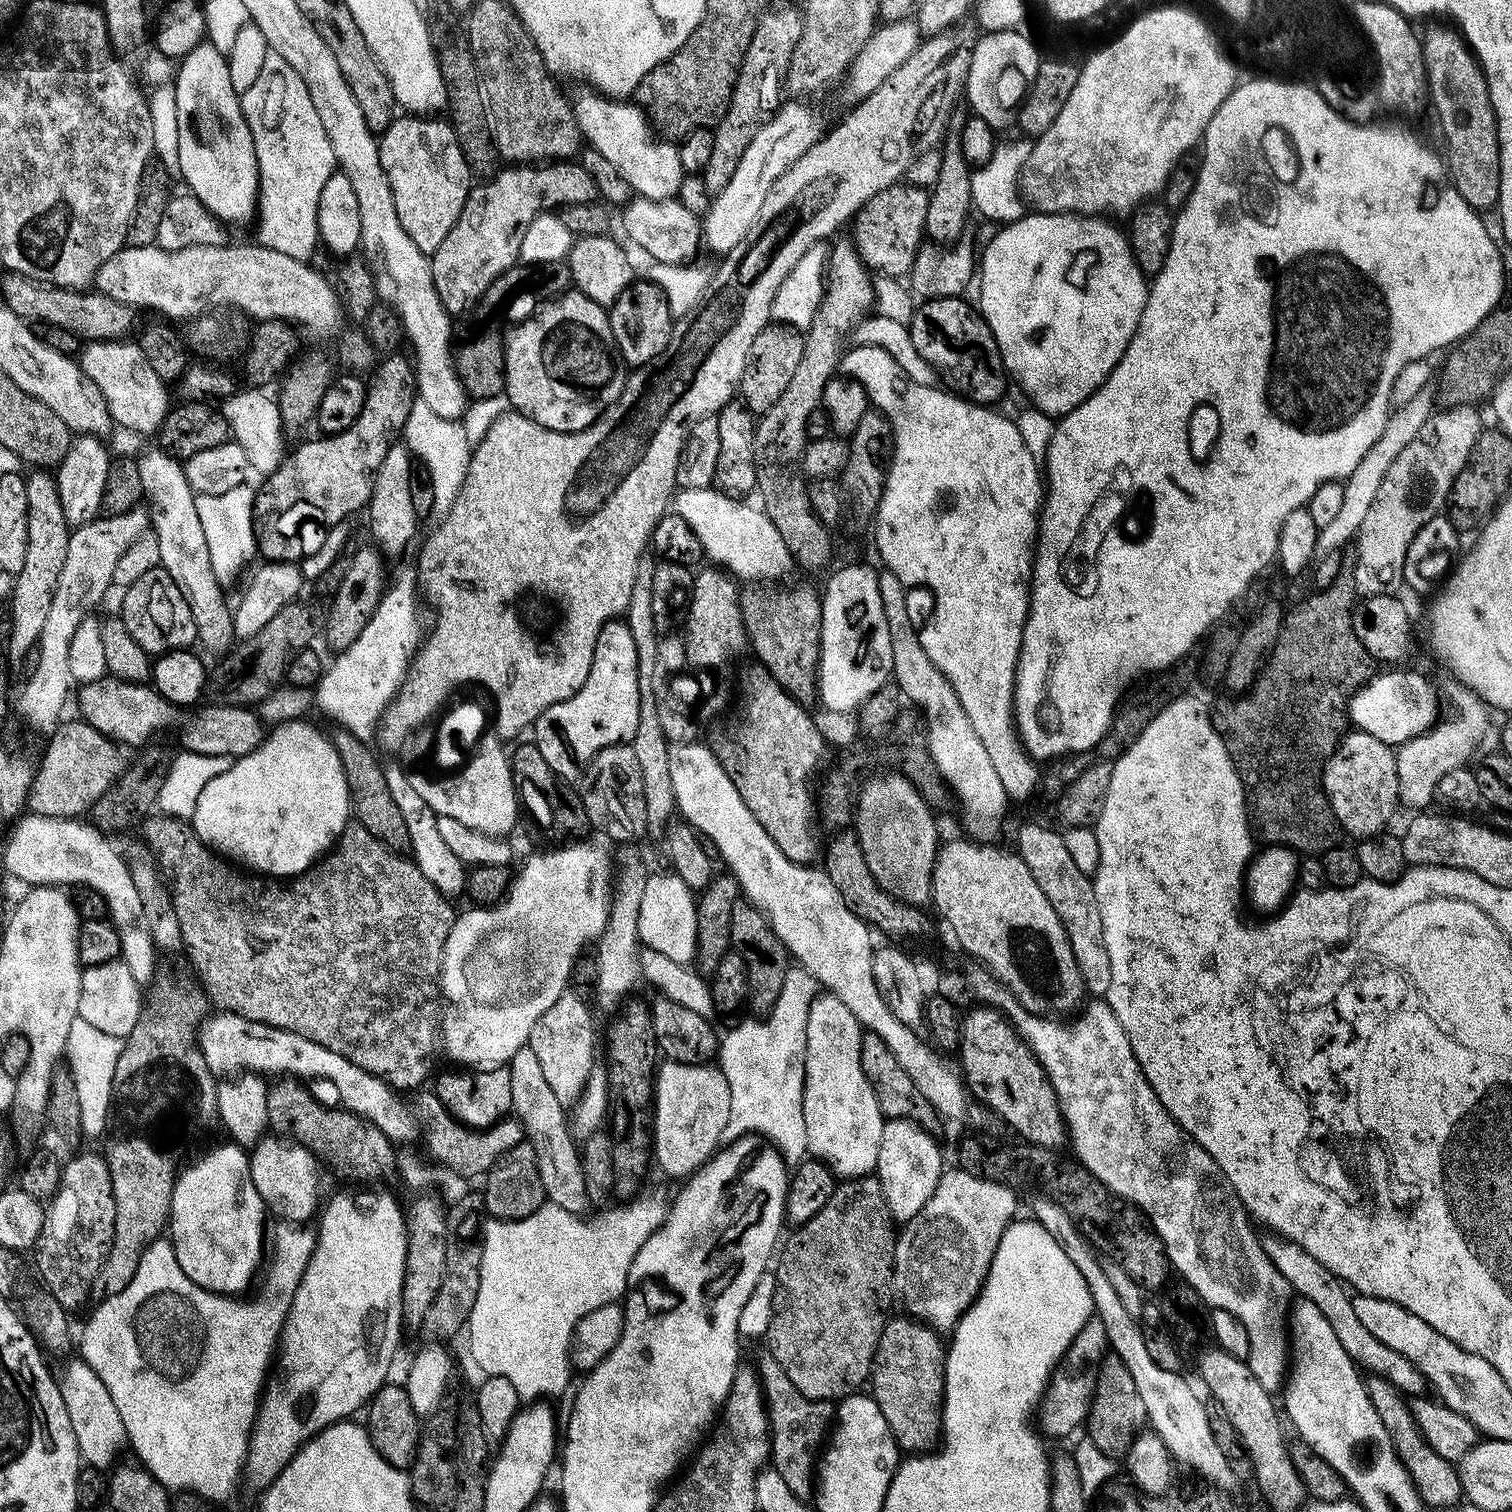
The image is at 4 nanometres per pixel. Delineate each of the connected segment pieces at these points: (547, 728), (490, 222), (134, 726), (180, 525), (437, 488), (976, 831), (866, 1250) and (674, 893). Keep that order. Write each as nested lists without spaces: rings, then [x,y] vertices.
[[[617,618],[608,621],[598,634],[598,642],[594,646],[594,662],[590,666],[590,674],[586,678],[582,690],[578,690],[570,698],[550,706],[536,720],[536,749],[542,754],[546,766],[550,766],[553,774],[561,781],[573,782],[584,772],[584,767],[595,761],[596,755],[604,747],[631,742],[634,730],[638,730],[638,650],[634,648],[634,634],[630,634],[627,623]]]
[[[548,162],[543,166],[504,166],[506,168],[501,167],[485,187],[478,184],[469,191],[462,214],[451,227],[450,233],[446,234],[445,241],[430,256],[435,290],[449,315],[458,316],[466,308],[475,307],[494,278],[513,268],[520,260],[523,235],[526,234],[528,223],[538,212],[555,209],[555,204],[586,204],[597,199],[596,179],[587,167],[584,169],[576,163],[578,162]]]
[[[105,678],[81,683],[79,688],[79,715],[90,726],[94,726],[94,730],[98,730],[103,736],[111,737],[121,745],[147,745],[155,737],[152,736],[155,732],[170,727],[176,720],[177,706],[162,698],[162,694],[157,692],[155,687],[144,682],[128,683],[125,680]]]
[[[155,446],[146,451],[141,457],[137,457],[139,466],[139,478],[142,479],[143,495],[149,500],[148,515],[151,531],[158,538],[159,560],[162,568],[167,570],[170,578],[177,582],[178,588],[182,590],[184,597],[188,598],[188,605],[197,629],[197,641],[200,646],[212,652],[225,653],[235,641],[235,619],[231,607],[224,600],[222,588],[218,582],[218,572],[214,561],[212,544],[209,537],[204,534],[202,524],[196,510],[196,494],[189,486],[189,480],[185,476],[183,463],[169,451]]]
[[[421,402],[413,404],[408,415],[406,444],[411,455],[420,460],[429,474],[434,490],[434,502],[437,509],[447,510],[452,507],[460,487],[468,477],[468,461],[471,460],[473,449],[470,447],[464,428],[460,422],[442,418],[438,413]]]
[[[887,570],[879,573],[879,593],[882,594],[883,609],[886,610],[887,625],[890,626],[891,652],[893,655],[893,673],[897,684],[900,685],[901,693],[911,703],[924,713],[927,718],[929,732],[929,751],[933,756],[934,762],[939,768],[944,781],[951,788],[953,795],[960,800],[960,822],[963,832],[969,839],[976,843],[997,843],[1004,830],[1006,816],[1009,805],[990,804],[990,796],[998,798],[1005,797],[1005,790],[1002,782],[999,781],[998,774],[995,773],[994,762],[990,759],[990,754],[986,751],[986,746],[982,744],[975,733],[974,724],[970,718],[966,717],[966,712],[961,708],[961,702],[958,700],[957,692],[953,690],[952,685],[945,678],[943,673],[934,666],[930,656],[922,646],[917,625],[914,626],[912,616],[908,610],[906,600],[906,586],[901,583],[899,578],[893,572]]]
[[[869,1174],[867,1176],[848,1178],[843,1182],[837,1183],[830,1202],[826,1202],[826,1206],[822,1206],[822,1210],[818,1210],[818,1214],[814,1214],[814,1218],[810,1218],[810,1222],[799,1225],[795,1231],[796,1233],[793,1234],[792,1241],[788,1245],[786,1245],[787,1243],[783,1245],[783,1248],[785,1247],[784,1253],[782,1253],[783,1248],[779,1253],[779,1256],[781,1256],[780,1269],[776,1272],[776,1305],[772,1308],[772,1321],[768,1324],[767,1351],[776,1359],[778,1366],[782,1366],[782,1370],[786,1370],[790,1382],[794,1382],[794,1386],[798,1386],[798,1390],[802,1394],[806,1394],[806,1398],[839,1402],[845,1396],[859,1393],[863,1389],[860,1387],[863,1384],[865,1387],[872,1375],[872,1363],[876,1357],[878,1342],[882,1338],[884,1325],[890,1319],[888,1299],[894,1296],[894,1269],[896,1267],[898,1224],[892,1218],[890,1206],[886,1200],[886,1194],[882,1190],[882,1182],[879,1176]]]
[[[651,873],[645,882],[639,912],[638,935],[647,948],[664,954],[680,964],[687,965],[697,957],[697,903],[693,891],[676,873]]]

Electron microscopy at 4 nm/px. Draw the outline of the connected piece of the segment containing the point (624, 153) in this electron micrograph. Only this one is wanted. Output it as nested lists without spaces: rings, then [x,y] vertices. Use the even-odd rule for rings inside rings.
[[[592,90],[584,91],[588,92],[582,93],[577,99],[575,98],[574,104],[577,109],[590,110],[600,120],[600,122],[594,123],[590,128],[587,127],[584,132],[585,141],[589,144],[591,142],[596,148],[598,152],[596,154],[599,156],[599,159],[610,162],[618,170],[618,174],[621,174],[622,178],[625,178],[627,184],[631,186],[632,190],[639,197],[650,200],[664,200],[677,197],[680,194],[678,192],[682,186],[682,180],[686,178],[677,145],[666,140],[657,140],[658,142],[654,142],[649,139],[650,134],[652,135],[652,126],[639,105],[628,100],[606,97]]]

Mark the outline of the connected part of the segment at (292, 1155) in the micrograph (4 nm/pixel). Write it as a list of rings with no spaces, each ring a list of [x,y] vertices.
[[[276,1134],[265,1135],[254,1144],[249,1153],[251,1181],[259,1196],[269,1206],[281,1210],[285,1221],[304,1224],[315,1217],[320,1206],[318,1202],[318,1165],[315,1153],[295,1142]]]

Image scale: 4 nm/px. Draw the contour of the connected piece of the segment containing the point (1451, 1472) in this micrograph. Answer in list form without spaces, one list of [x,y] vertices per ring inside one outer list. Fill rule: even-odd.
[[[1375,1374],[1367,1377],[1366,1387],[1374,1410],[1378,1410],[1378,1418],[1382,1418],[1382,1426],[1386,1426],[1386,1434],[1390,1434],[1392,1449],[1395,1450],[1397,1458],[1410,1474],[1412,1485],[1416,1487],[1420,1500],[1429,1509],[1455,1509],[1462,1500],[1457,1465],[1451,1460],[1442,1458],[1442,1454],[1436,1453],[1431,1448],[1430,1442],[1426,1442],[1426,1438],[1422,1438],[1422,1434],[1418,1430],[1418,1422],[1414,1422],[1414,1414],[1408,1408],[1405,1393],[1401,1392],[1392,1381]]]

